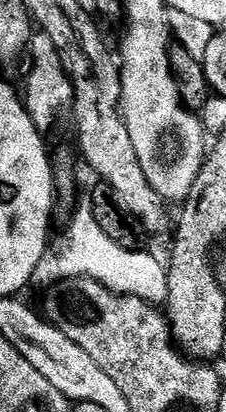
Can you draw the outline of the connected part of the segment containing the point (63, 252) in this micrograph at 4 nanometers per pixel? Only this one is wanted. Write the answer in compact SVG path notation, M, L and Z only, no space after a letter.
M83 200L76 208L63 239L56 246L54 243L41 260L38 273L48 274L51 280L92 278L114 294L140 298L143 302L152 304L163 304L167 300L167 269L161 268L157 261L153 260L153 256L142 249L126 250L113 244L113 240L109 240L109 236L101 232L91 211L91 203L87 200Z

